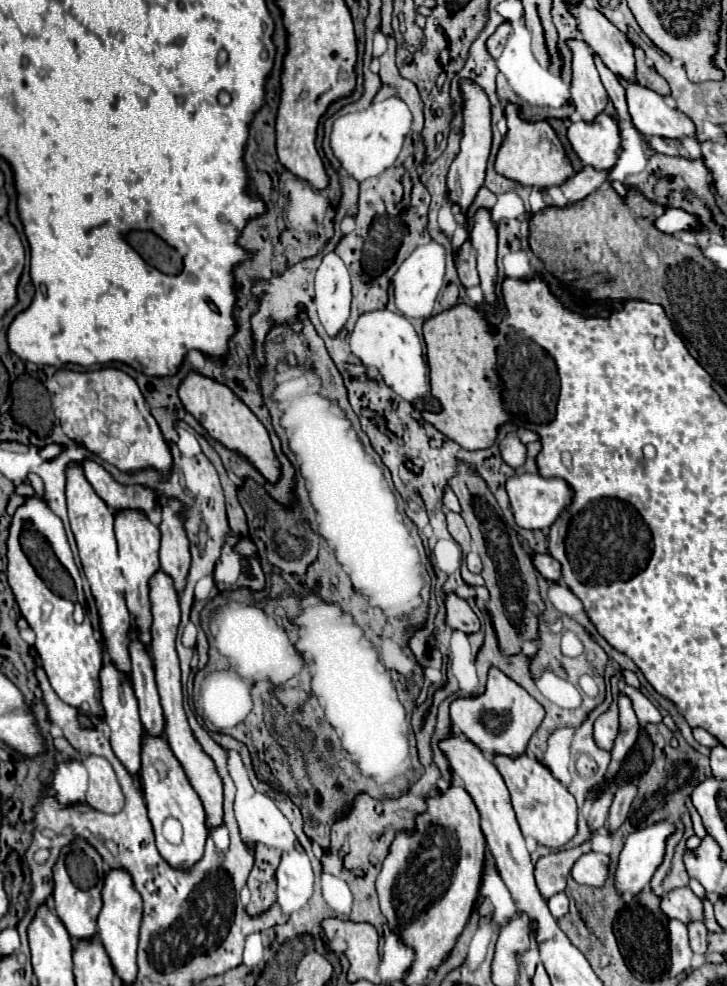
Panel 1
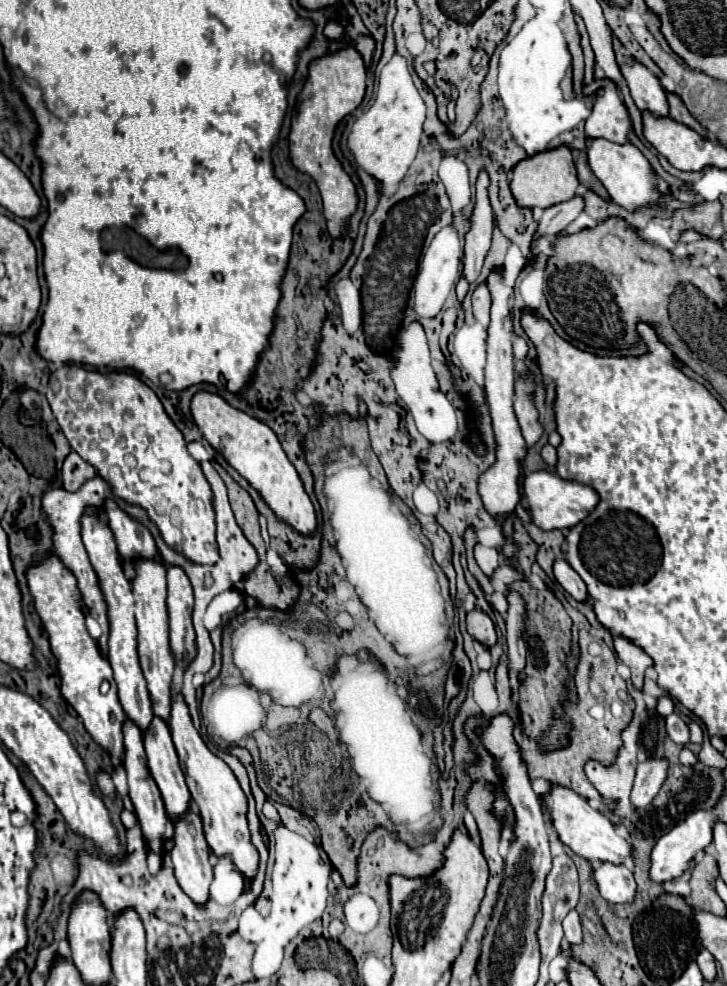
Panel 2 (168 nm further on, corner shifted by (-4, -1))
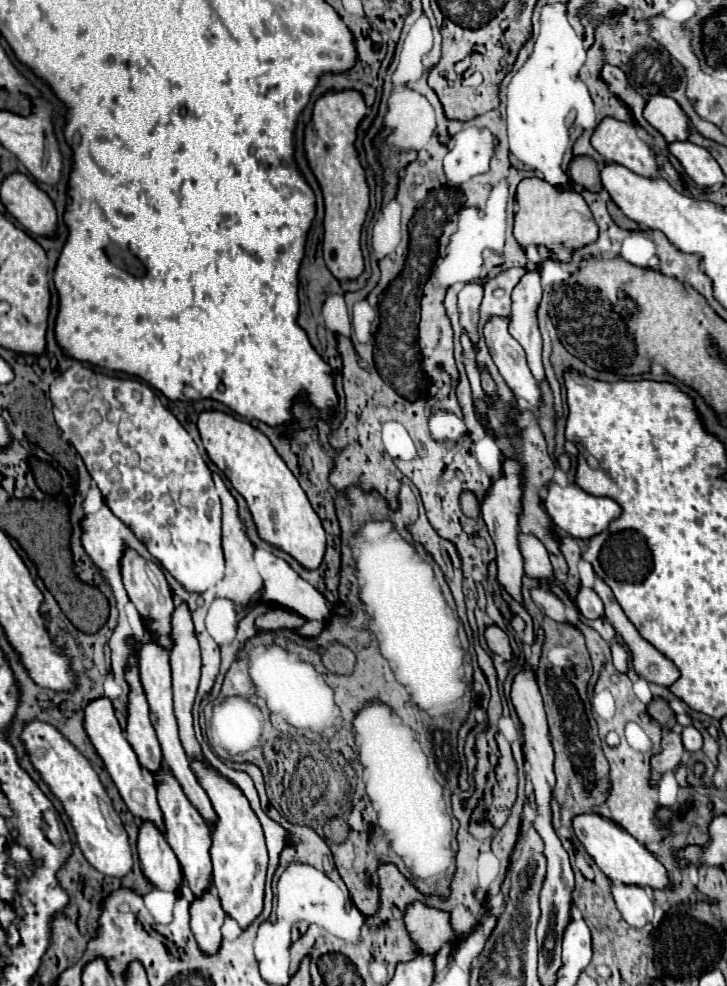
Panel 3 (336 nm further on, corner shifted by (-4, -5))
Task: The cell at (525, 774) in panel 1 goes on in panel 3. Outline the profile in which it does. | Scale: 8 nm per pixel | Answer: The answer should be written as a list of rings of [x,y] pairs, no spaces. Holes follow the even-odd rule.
[[[584,814],[574,818],[574,832],[586,852],[594,858],[598,868],[614,882],[614,884],[628,884],[628,886],[648,886],[652,890],[664,890],[672,888],[672,882],[668,880],[666,868],[654,858],[654,854],[640,844],[632,834],[624,832],[624,828],[618,828],[612,820],[596,816],[596,814]]]

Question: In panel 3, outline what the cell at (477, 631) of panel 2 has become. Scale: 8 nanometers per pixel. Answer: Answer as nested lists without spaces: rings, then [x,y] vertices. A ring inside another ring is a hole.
[[[488,626],[484,636],[486,636],[486,642],[488,642],[488,646],[494,654],[502,656],[504,660],[512,658],[512,646],[510,646],[510,640],[508,640],[506,632],[502,632],[498,626]]]

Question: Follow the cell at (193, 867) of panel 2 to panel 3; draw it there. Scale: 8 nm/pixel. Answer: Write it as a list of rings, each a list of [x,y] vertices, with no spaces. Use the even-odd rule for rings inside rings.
[[[208,890],[204,892],[202,898],[196,898],[190,906],[190,926],[192,926],[192,934],[198,942],[200,952],[204,952],[206,956],[212,956],[220,950],[220,942],[222,942],[222,934],[220,928],[224,924],[226,912],[220,906],[218,896]]]

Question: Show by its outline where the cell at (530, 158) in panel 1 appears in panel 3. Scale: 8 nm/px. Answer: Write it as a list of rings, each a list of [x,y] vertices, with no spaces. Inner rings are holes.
[[[526,178],[518,184],[516,204],[514,236],[524,252],[530,246],[544,246],[552,260],[570,262],[576,250],[598,240],[598,224],[584,198],[572,186],[556,188],[540,178]]]

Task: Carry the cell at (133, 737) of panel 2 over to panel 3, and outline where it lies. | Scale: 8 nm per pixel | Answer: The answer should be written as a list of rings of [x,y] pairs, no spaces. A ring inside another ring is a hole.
[[[152,822],[140,824],[138,856],[140,856],[142,872],[154,888],[164,892],[180,890],[180,884],[182,884],[180,864],[172,848],[168,846],[164,834],[160,834]]]

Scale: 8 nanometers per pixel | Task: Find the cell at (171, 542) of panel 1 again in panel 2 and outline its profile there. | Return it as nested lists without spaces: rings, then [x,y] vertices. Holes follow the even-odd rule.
[[[168,566],[168,616],[170,616],[170,648],[180,664],[180,668],[186,668],[186,664],[196,656],[196,644],[194,644],[194,628],[192,628],[192,584],[186,576],[186,572],[180,566]]]

